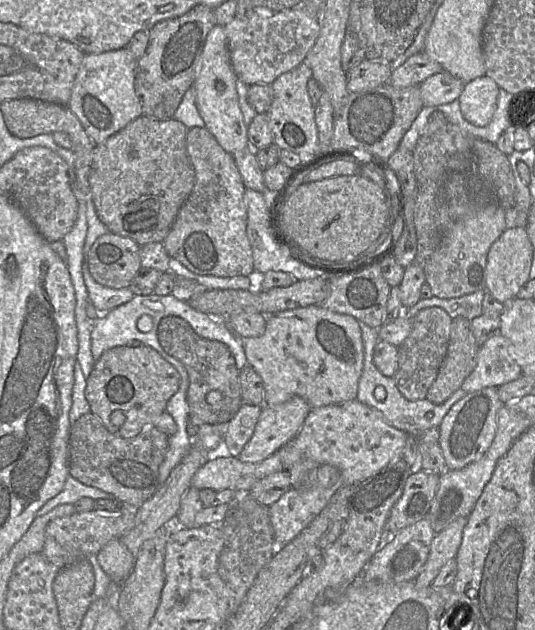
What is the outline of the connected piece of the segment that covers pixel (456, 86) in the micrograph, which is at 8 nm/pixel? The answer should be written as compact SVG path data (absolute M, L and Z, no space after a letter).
M446 71L431 75L419 85L424 107L438 106L458 100L464 83Z

